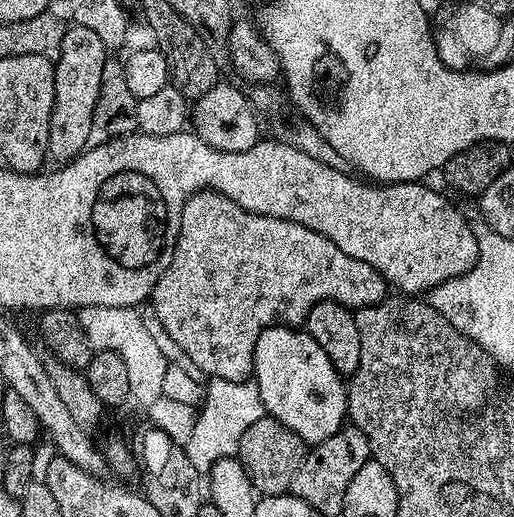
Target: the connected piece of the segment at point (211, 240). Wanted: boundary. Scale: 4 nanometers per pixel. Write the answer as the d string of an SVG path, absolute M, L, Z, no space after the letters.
M201 191L184 202L174 255L170 259L170 267L166 267L166 271L162 271L158 283L152 289L150 306L152 305L151 312L158 319L158 323L175 327L175 325L180 325L183 321L187 321L189 333L192 335L197 333L196 337L177 336L176 342L182 351L186 351L186 355L190 355L190 359L196 364L197 370L201 374L203 372L208 373L209 378L217 377L218 379L230 379L231 381L247 381L253 376L254 347L258 343L258 335L262 330L281 323L303 322L308 312L320 301L339 301L347 309L355 311L364 308L365 305L376 305L379 301L385 300L389 293L390 286L377 269L370 267L370 263L355 261L352 257L346 256L342 250L334 247L334 243L330 243L330 239L326 239L318 231L310 231L310 227L302 227L293 221L283 221L277 217L263 217L257 213L248 213L220 193Z

